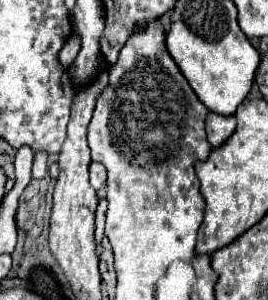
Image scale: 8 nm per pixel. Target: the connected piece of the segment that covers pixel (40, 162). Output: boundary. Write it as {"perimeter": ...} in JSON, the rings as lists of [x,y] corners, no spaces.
{"perimeter":[[[38,152],[38,154],[34,156],[34,166],[32,166],[32,178],[34,178],[34,180],[42,180],[42,178],[46,176],[46,172],[48,172],[46,160],[48,160],[46,152]]]}

